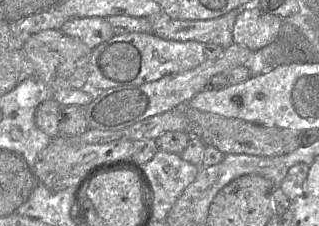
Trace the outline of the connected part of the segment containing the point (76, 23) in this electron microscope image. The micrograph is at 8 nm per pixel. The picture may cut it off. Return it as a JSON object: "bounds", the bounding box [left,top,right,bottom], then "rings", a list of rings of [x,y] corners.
{"bounds":[60,16,117,48],"rings":[[[86,16],[69,19],[61,26],[60,31],[79,39],[90,48],[96,47],[117,34],[105,18]]]}

